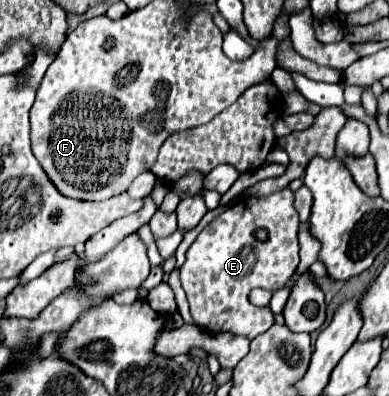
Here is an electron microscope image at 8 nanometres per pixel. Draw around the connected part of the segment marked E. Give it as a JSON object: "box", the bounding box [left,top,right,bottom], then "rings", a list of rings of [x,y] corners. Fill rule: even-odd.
{"box":[181,189,299,339],"rings":[[[283,189],[259,199],[243,197],[243,201],[239,201],[237,205],[221,213],[217,219],[213,219],[187,249],[185,255],[187,259],[181,267],[181,285],[187,293],[193,321],[209,333],[229,331],[235,335],[243,335],[247,339],[255,339],[257,335],[265,333],[273,325],[273,313],[269,307],[251,305],[249,293],[255,287],[269,291],[279,291],[285,287],[285,283],[289,281],[289,277],[295,273],[299,265],[297,229],[299,229],[299,215],[293,207],[291,189]]]}

